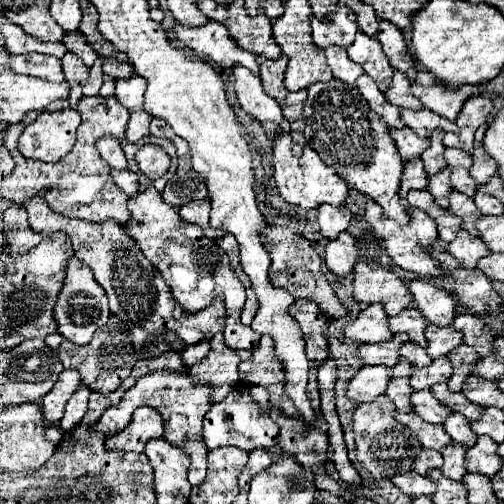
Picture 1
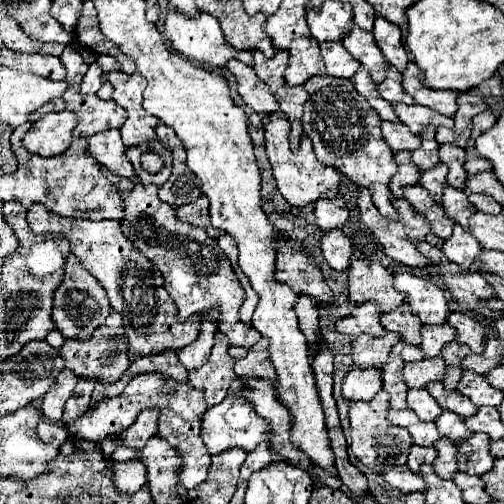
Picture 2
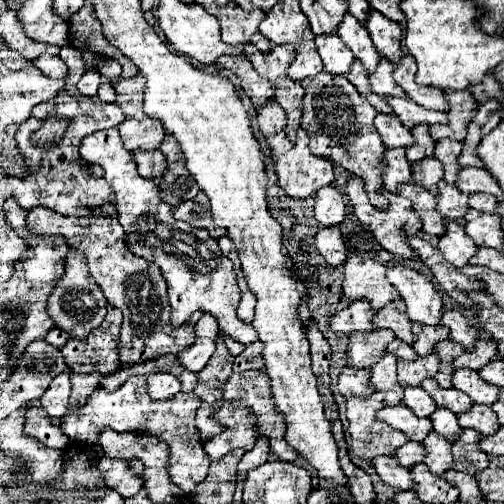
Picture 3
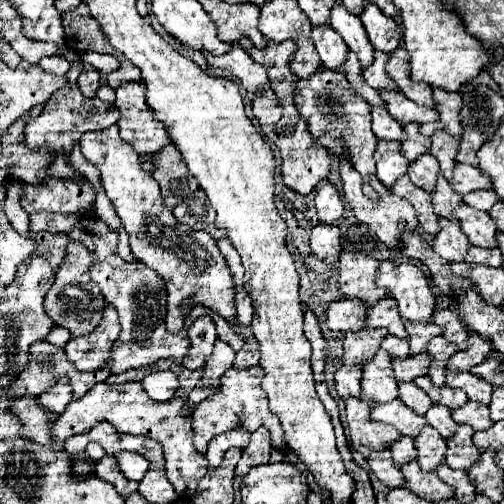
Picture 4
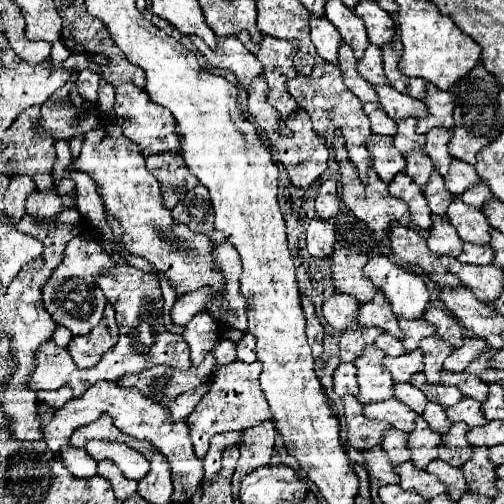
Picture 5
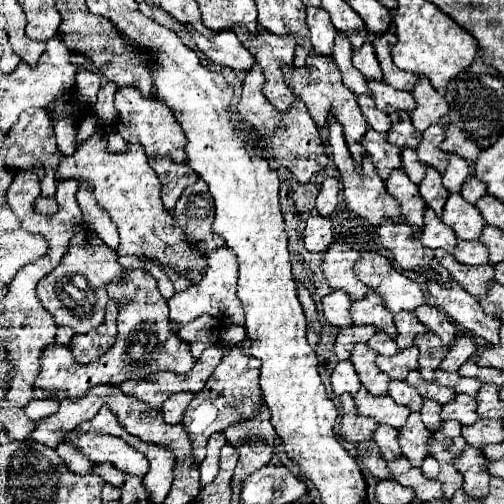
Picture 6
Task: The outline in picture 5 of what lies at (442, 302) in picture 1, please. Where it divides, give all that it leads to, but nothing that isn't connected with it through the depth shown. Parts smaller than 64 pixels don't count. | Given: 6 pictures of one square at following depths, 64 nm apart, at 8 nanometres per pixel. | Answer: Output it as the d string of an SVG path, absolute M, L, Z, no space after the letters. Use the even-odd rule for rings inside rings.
M370 256L368 264L364 266L364 276L368 276L368 280L372 280L372 284L376 284L376 288L390 300L392 312L396 316L422 318L422 312L428 308L430 294L428 294L428 288L420 276L410 274L404 268L392 264L386 256Z

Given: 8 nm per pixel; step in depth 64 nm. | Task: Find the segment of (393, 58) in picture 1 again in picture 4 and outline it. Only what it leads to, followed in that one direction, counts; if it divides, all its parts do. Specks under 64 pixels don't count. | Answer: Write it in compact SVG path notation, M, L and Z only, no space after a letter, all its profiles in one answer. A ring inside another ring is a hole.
M368 2L364 6L364 10L360 12L360 20L376 50L382 50L388 54L398 48L400 36L402 36L398 24L394 22L394 18L384 16L384 12L380 12L380 8L376 8L376 4Z

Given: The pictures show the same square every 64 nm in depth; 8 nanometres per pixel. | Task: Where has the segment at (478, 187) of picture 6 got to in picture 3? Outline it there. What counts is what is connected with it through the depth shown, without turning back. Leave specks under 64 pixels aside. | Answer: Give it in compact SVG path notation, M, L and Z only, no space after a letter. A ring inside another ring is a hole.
M470 194L468 196L468 204L470 208L482 210L482 212L496 212L496 196L492 194Z

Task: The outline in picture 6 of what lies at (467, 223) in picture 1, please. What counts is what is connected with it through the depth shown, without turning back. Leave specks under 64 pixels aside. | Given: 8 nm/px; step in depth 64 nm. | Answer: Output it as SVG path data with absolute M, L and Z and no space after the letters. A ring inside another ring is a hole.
M432 166L426 168L426 176L418 184L418 192L426 200L426 204L440 216L442 208L444 208L444 202L448 198L448 190L442 186L442 178Z

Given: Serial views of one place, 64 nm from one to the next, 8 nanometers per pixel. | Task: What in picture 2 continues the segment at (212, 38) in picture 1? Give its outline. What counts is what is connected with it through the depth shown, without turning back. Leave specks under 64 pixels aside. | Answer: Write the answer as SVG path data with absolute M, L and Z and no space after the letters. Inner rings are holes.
M168 8L166 20L164 20L164 34L172 42L176 52L180 52L182 56L192 58L196 62L202 62L208 66L224 66L226 60L238 58L244 64L252 64L252 54L248 50L236 50L236 48L228 46L228 42L224 42L220 24L210 14L198 12L198 16L194 18L194 16L184 16L182 12L176 12L176 8Z

